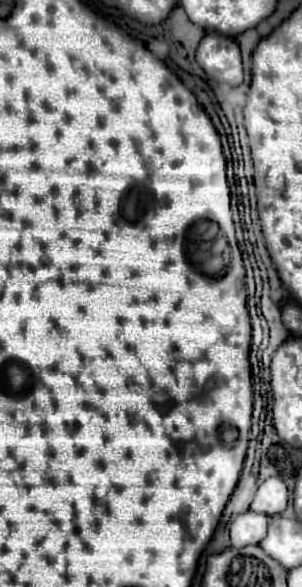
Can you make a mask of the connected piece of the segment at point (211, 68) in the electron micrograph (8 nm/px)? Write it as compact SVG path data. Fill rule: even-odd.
M207 33L197 47L195 59L199 67L207 73L207 77L215 79L217 83L243 83L241 53L235 39L225 37L221 33Z

